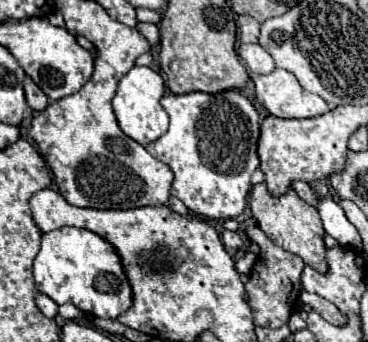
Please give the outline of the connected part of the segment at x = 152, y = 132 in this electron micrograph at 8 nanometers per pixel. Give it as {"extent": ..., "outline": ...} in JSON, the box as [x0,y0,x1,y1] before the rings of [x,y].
{"extent":[113,66,169,146],"outline":[[[133,66],[121,80],[113,98],[113,110],[117,116],[117,122],[121,126],[121,130],[133,138],[135,142],[139,142],[141,146],[147,146],[151,142],[155,142],[157,138],[161,138],[169,126],[169,116],[163,110],[163,106],[159,104],[161,96],[165,94],[165,82],[163,78],[147,68],[147,66]]]}

